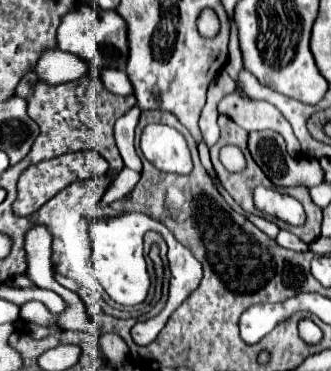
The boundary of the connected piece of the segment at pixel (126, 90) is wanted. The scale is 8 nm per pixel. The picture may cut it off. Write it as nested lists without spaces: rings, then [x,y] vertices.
[[[101,70],[101,78],[103,78],[105,88],[111,90],[113,94],[119,94],[119,96],[131,96],[131,94],[135,94],[135,90],[131,86],[131,80],[127,78],[125,72]]]

